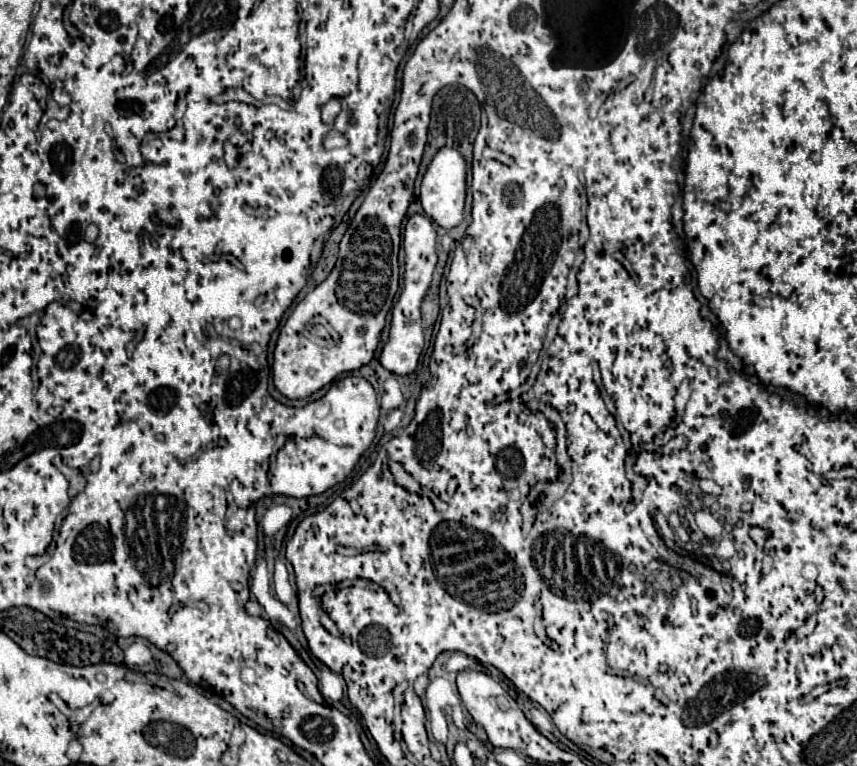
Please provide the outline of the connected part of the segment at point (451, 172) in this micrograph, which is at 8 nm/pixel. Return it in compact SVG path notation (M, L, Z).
M441 148L435 158L431 160L425 176L423 176L423 184L421 184L421 206L425 210L425 214L439 224L441 228L449 230L455 228L461 220L463 220L463 204L465 204L465 170L467 164L463 160L463 156L455 150L455 148Z

